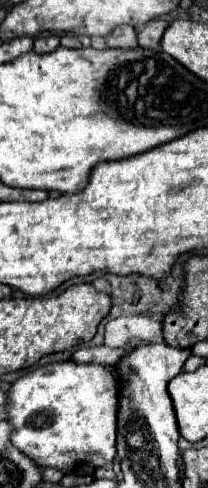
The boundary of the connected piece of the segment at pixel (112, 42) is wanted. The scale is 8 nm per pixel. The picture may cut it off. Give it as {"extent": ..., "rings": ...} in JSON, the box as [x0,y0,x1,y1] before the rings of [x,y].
{"extent":[105,26,137,48],"rings":[[[117,26],[111,34],[105,36],[107,48],[137,48],[137,32],[133,26]]]}

